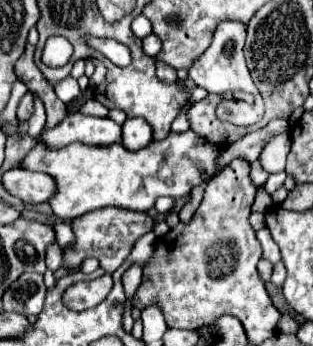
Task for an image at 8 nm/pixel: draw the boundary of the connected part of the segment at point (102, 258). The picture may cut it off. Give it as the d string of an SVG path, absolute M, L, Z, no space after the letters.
M104 207L74 219L72 229L76 235L76 245L64 251L64 263L76 269L84 259L96 257L100 261L100 267L106 273L112 273L124 263L126 255L130 255L130 247L134 247L134 243L142 235L154 229L154 219L148 213L136 213L128 209L118 209L118 207Z

